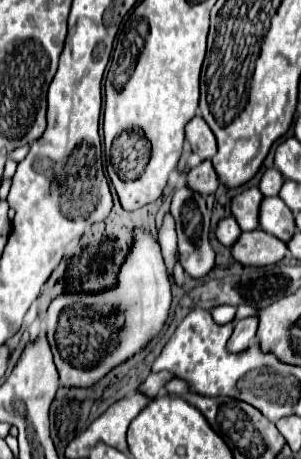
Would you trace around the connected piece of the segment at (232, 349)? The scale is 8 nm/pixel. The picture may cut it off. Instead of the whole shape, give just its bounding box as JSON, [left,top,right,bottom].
[227,317,255,353]

